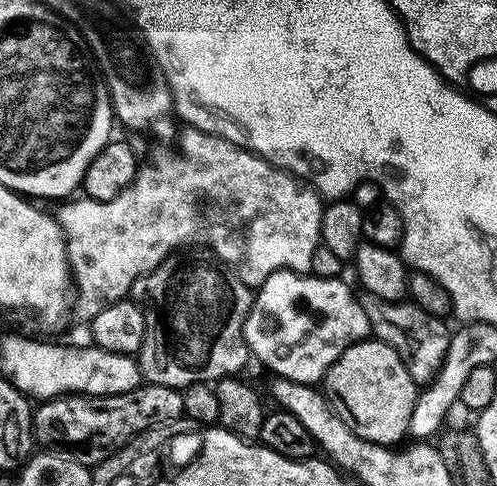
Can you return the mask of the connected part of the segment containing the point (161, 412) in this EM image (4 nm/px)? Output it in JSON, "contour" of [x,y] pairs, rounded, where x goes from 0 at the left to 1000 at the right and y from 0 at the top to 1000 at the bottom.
{"contour":[[[288,786],[286,794],[258,809],[231,813],[153,813],[147,809],[119,813],[113,821],[78,827],[66,840],[68,909],[87,928],[103,928],[121,940],[137,940],[137,949],[153,949],[185,965],[195,953],[213,944],[215,932],[239,928],[262,903],[272,903],[280,891],[294,887],[300,879],[320,879],[326,870],[368,860],[368,842],[370,825],[360,798],[298,786]]]}

